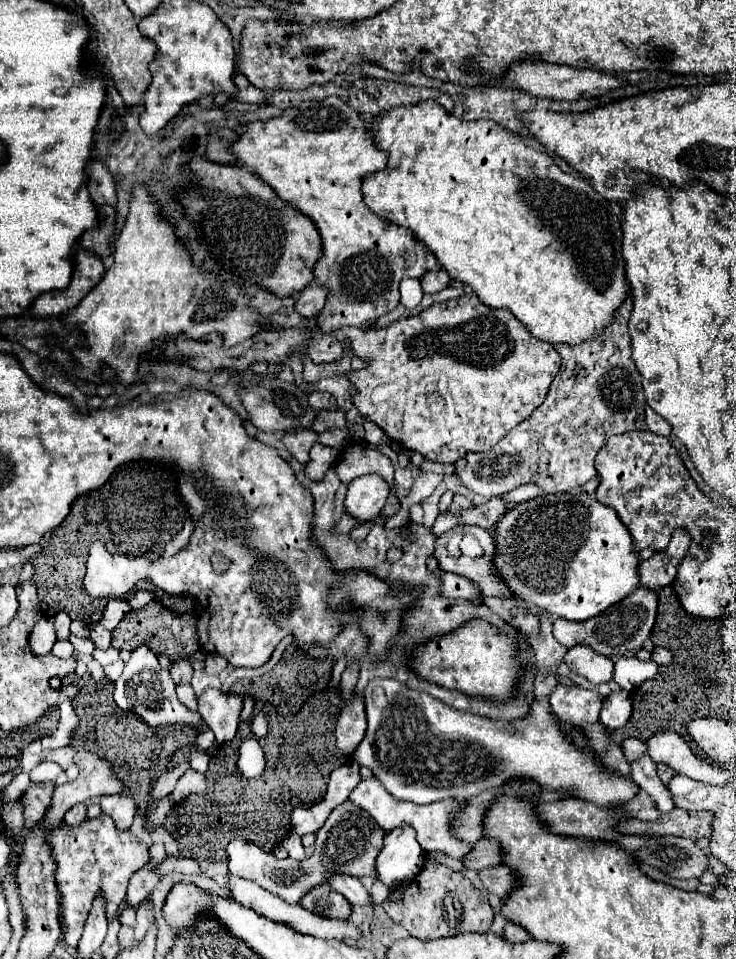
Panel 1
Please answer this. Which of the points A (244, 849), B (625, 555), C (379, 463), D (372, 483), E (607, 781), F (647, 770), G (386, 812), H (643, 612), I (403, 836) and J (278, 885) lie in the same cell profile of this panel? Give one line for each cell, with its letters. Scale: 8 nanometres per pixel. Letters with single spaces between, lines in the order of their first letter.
A J
B
C
D
E
F
G
H
I

